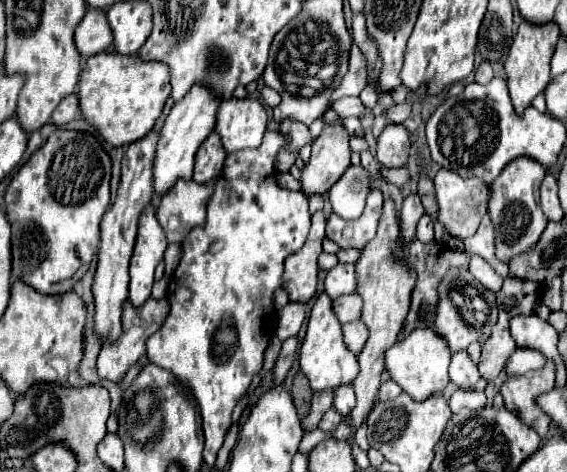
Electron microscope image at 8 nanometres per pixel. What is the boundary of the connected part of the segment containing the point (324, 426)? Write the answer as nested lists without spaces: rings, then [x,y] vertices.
[[[330,409],[330,411],[326,411],[326,415],[322,417],[322,421],[320,421],[320,429],[322,431],[326,431],[326,433],[330,433],[330,431],[334,431],[338,425],[340,425],[340,421],[342,421],[342,415],[336,411],[336,409]]]

